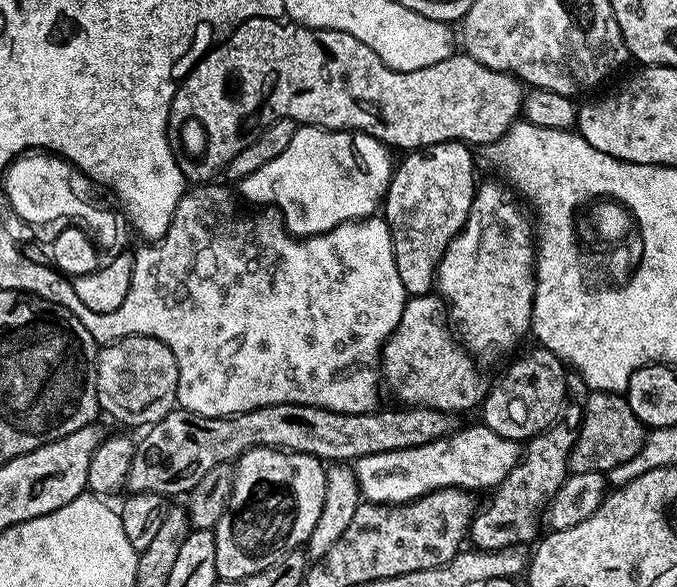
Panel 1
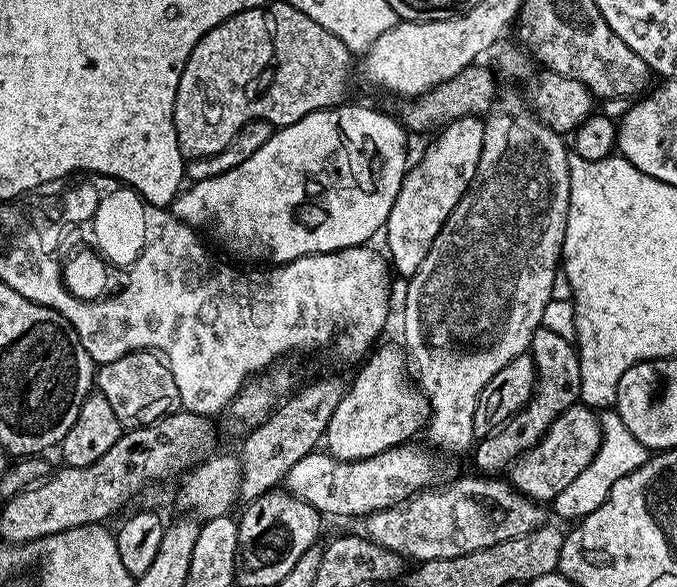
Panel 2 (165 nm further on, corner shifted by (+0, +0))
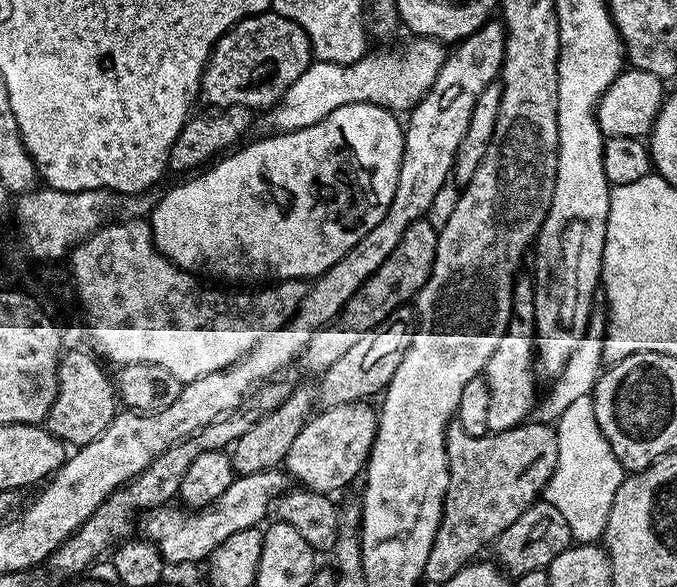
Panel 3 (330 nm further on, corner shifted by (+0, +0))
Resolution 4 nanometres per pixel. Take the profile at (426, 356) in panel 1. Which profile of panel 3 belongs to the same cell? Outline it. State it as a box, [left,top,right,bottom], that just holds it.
[283,403,378,494]

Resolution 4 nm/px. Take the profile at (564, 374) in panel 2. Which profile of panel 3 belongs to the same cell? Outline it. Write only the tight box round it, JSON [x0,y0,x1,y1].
[483,278,537,432]

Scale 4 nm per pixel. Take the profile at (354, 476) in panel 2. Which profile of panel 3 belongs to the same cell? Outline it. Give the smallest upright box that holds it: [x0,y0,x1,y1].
[143,468,289,565]

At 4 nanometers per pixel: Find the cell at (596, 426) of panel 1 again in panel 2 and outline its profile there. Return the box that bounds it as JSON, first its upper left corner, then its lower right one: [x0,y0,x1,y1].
[510,403,602,502]

